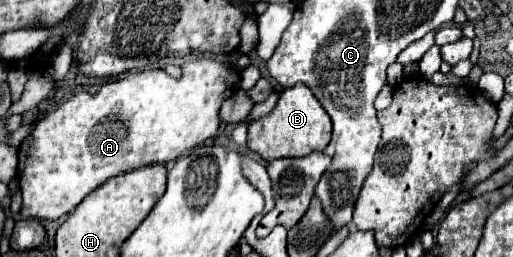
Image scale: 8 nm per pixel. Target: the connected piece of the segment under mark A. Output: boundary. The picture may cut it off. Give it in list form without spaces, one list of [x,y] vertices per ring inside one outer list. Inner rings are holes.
[[[191,53],[181,65],[179,79],[167,75],[163,69],[149,69],[131,73],[115,83],[107,83],[95,95],[77,91],[69,99],[61,101],[55,111],[43,117],[31,133],[31,141],[27,137],[19,147],[17,177],[23,191],[21,215],[27,219],[59,219],[61,215],[71,213],[105,179],[143,165],[175,161],[187,149],[215,137],[221,125],[219,107],[239,89],[239,85],[239,71],[217,61],[213,53]]]

